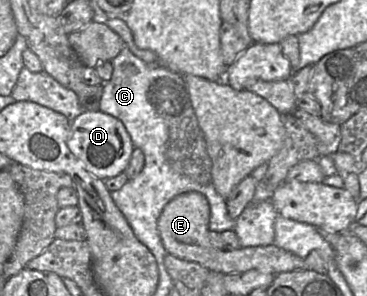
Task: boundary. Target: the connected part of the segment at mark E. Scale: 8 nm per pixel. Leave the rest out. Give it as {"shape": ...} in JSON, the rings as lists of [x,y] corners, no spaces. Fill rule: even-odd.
{"shape":[[[186,192],[174,197],[163,208],[157,222],[158,232],[167,254],[196,262],[210,271],[225,275],[258,270],[277,275],[299,269],[307,270],[305,260],[274,244],[250,246],[236,250],[215,248],[209,238],[210,207],[207,198],[199,192]]]}

